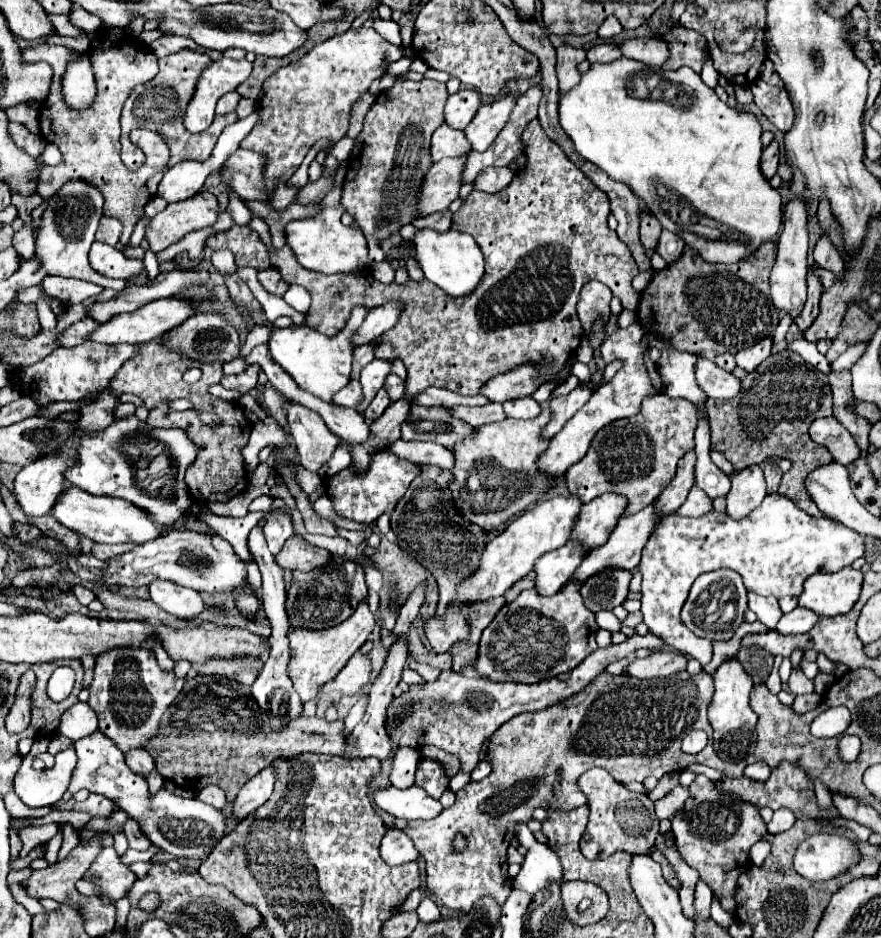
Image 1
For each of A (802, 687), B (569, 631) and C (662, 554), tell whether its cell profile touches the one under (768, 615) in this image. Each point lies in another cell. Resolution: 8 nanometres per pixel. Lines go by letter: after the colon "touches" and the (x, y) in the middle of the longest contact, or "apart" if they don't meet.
A: apart
B: apart
C: touches (763, 595)

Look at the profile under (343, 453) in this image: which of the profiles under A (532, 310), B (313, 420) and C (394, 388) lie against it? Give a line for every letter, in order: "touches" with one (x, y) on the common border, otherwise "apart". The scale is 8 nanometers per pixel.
A: touches (350, 454)
B: touches (330, 457)
C: apart

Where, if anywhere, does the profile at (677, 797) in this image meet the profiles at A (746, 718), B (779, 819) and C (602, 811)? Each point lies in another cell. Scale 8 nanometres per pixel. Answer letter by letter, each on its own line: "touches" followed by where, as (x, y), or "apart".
A: apart
B: apart
C: touches (655, 812)

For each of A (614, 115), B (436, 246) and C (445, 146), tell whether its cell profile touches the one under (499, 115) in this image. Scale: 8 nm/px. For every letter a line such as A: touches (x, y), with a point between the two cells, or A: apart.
A: apart
B: apart
C: touches (468, 140)

